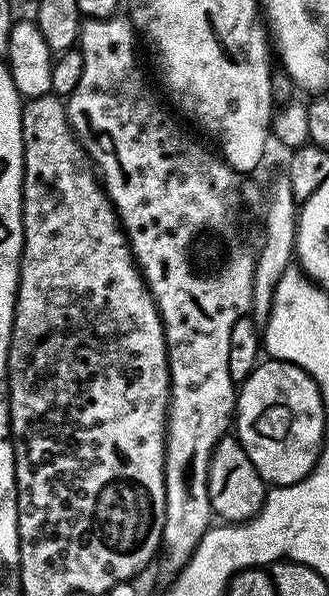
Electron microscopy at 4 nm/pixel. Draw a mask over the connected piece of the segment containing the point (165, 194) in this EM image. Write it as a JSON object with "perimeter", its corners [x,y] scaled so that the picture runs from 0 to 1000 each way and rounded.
{"perimeter":[[[334,27],[325,30],[277,30],[249,35],[246,60],[240,65],[240,86],[246,84],[246,126],[222,144],[222,159],[204,164],[210,186],[210,206],[222,216],[222,227],[258,250],[271,270],[289,280],[289,290],[319,315],[319,327],[337,336],[371,381],[386,394],[392,414],[404,418],[404,430],[416,436],[416,448],[441,463],[441,475],[453,478],[453,488],[465,492],[465,502],[477,505],[477,522],[489,525],[489,542],[502,552],[502,576],[508,577],[508,597],[514,599],[514,695],[502,701],[502,871],[495,872],[495,893],[489,894],[489,919],[483,924],[483,945],[489,956],[514,973],[550,961],[550,955],[581,940],[593,919],[605,919],[605,906],[650,881],[653,864],[641,852],[641,832],[629,826],[629,799],[641,765],[653,758],[653,745],[669,735],[687,733],[693,718],[714,701],[720,686],[723,649],[702,638],[690,617],[690,591],[702,586],[702,550],[729,534],[748,532],[769,517],[769,443],[775,438],[772,421],[757,421],[745,399],[733,394],[733,379],[720,374],[720,352],[708,344],[720,339],[720,304],[726,294],[717,285],[699,282],[693,272],[672,263],[669,257],[632,252],[611,238],[596,238],[508,186],[489,180],[483,166],[465,159],[429,111],[416,106],[419,59],[410,45],[389,29]]]}

